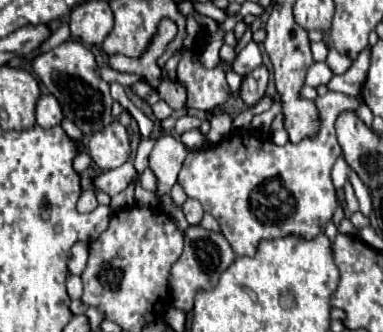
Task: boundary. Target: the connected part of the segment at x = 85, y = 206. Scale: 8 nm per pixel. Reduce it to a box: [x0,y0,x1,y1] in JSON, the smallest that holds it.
[78,189,98,213]

